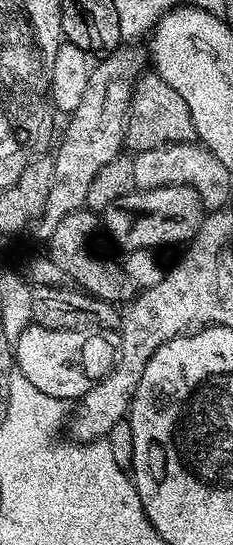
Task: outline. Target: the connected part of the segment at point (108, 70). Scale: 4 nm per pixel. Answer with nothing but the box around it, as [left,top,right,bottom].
[41,46,149,230]

